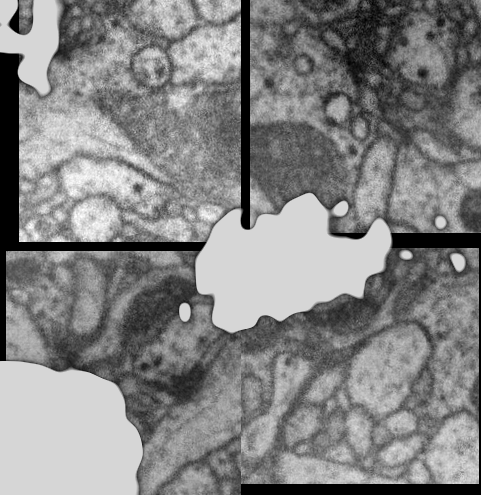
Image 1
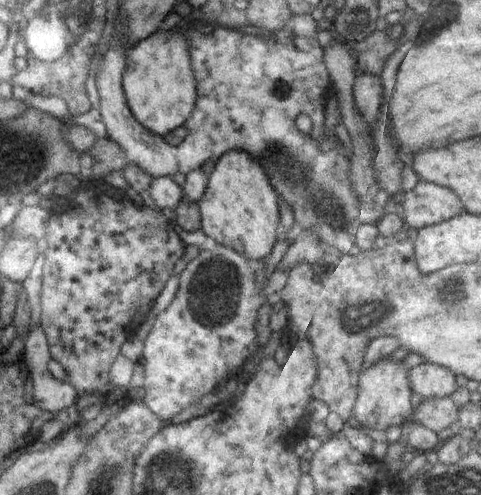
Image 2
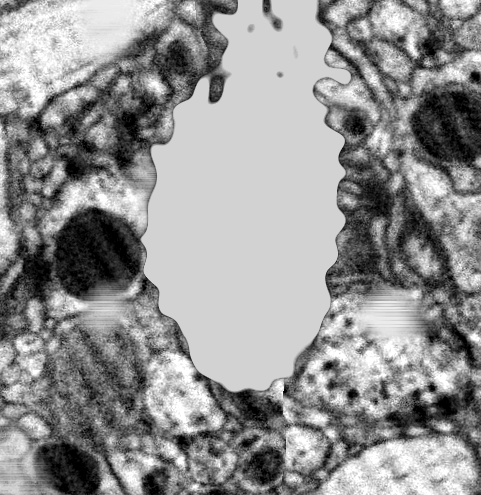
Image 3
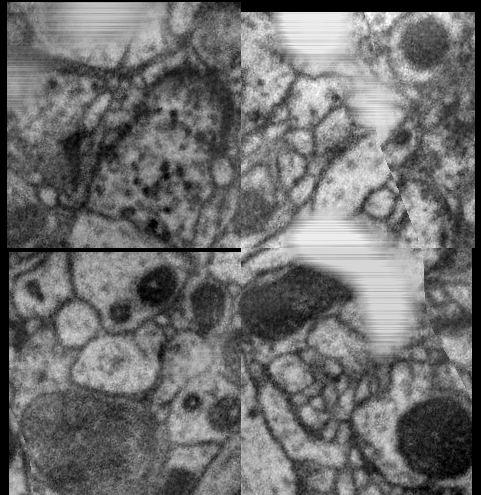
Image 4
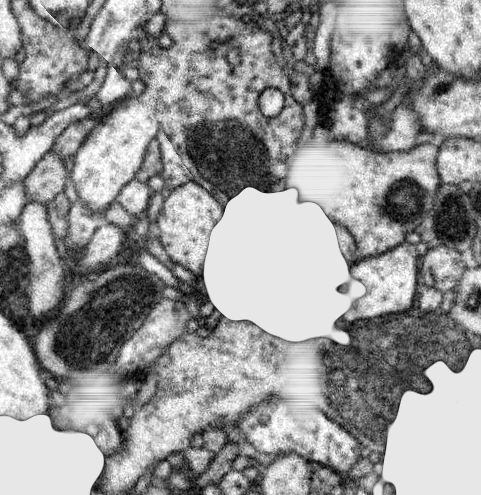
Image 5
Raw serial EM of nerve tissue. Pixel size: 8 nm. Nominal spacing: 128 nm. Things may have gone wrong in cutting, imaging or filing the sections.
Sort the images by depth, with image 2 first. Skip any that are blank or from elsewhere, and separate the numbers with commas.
2, 1, 5, 4, 3

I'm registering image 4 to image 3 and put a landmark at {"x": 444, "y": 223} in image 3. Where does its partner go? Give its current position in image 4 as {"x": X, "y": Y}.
{"x": 43, "y": 66}

